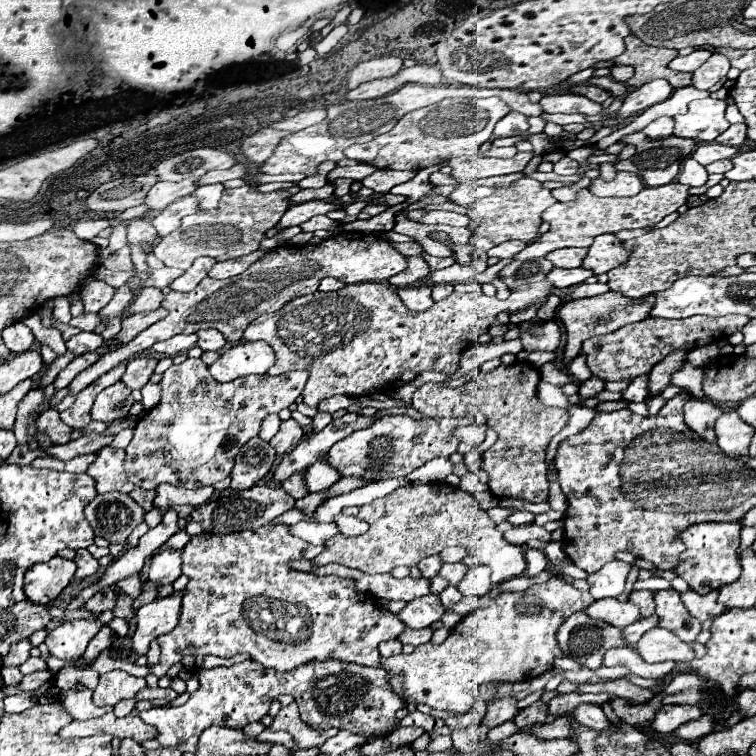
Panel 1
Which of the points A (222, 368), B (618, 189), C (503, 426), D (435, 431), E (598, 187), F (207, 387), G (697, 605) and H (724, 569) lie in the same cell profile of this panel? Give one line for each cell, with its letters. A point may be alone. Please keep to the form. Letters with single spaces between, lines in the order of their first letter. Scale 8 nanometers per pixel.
A
B E
C
D
F
G
H

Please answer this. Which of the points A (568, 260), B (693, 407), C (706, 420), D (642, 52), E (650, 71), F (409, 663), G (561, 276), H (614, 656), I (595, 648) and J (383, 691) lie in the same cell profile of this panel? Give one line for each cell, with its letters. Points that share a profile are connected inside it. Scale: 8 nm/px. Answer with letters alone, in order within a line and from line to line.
A
B C
D E
F
G
H
I
J

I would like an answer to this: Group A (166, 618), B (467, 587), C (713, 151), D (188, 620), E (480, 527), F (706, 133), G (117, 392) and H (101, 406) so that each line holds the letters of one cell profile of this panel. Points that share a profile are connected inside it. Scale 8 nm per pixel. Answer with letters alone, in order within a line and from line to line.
A
B
C
D
E
F
G H

